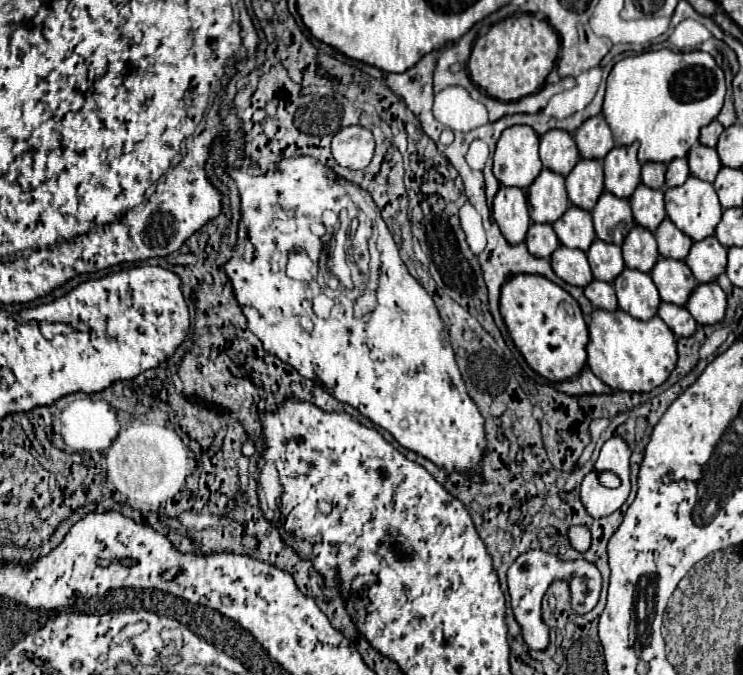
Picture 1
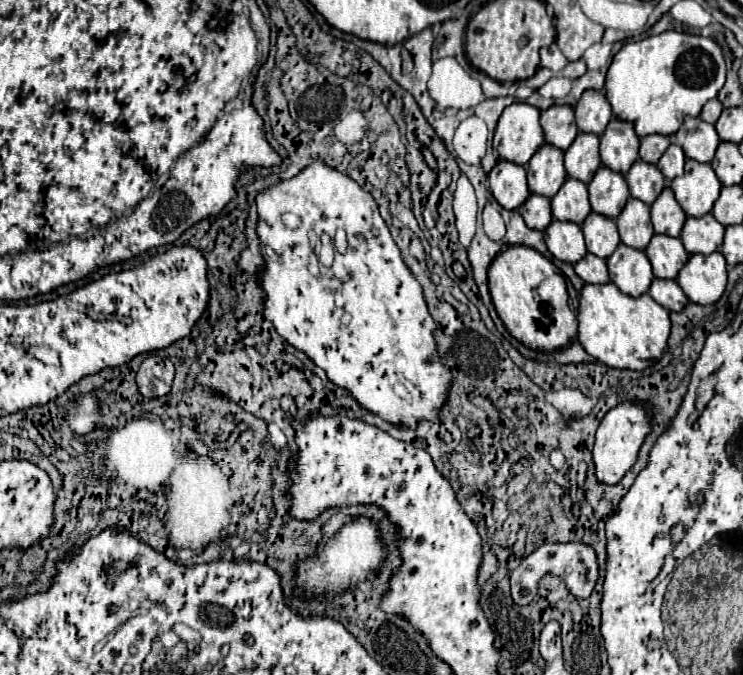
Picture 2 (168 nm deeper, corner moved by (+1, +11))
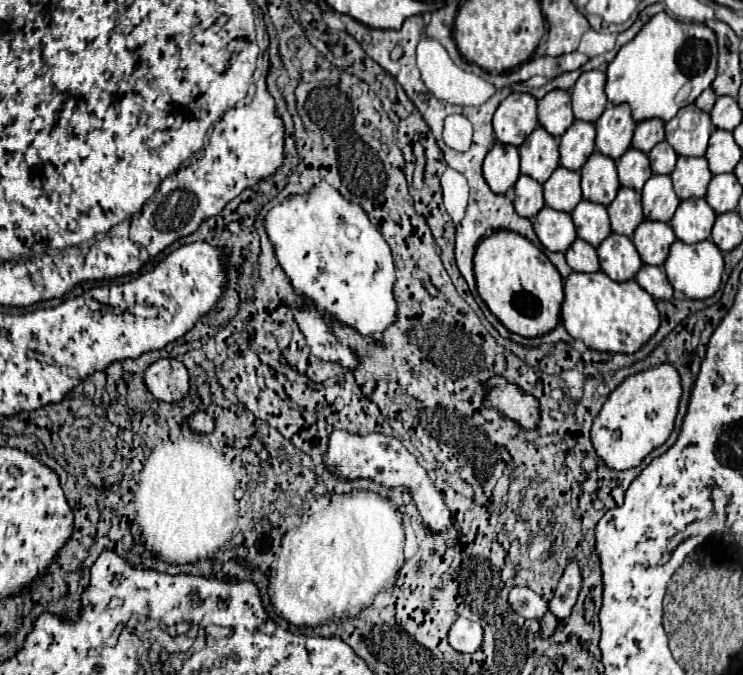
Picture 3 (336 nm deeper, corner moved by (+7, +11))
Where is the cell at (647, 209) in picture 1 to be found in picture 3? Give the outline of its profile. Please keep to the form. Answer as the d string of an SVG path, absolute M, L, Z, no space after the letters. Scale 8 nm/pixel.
M629 148L617 160L617 170L619 170L619 182L621 182L621 186L633 188L637 192L641 192L643 184L653 176L647 154L639 152L635 148Z

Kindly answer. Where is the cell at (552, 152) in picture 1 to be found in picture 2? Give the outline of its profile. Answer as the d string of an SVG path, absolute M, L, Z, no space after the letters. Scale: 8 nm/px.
M557 104L541 112L541 126L545 132L545 142L561 150L567 150L579 132L575 126L573 108L557 106Z

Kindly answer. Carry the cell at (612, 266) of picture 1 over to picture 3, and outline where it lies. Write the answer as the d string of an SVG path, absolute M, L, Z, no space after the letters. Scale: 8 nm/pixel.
M581 200L571 216L577 228L577 236L593 248L597 248L611 234L607 208L603 208L603 204L591 204L589 200Z

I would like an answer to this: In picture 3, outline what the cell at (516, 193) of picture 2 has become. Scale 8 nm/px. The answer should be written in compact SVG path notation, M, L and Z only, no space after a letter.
M495 142L491 152L485 156L483 176L495 194L505 194L509 188L513 188L519 178L517 148Z

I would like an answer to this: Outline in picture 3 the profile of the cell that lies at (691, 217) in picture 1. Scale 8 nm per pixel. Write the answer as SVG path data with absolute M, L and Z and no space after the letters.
M681 156L677 160L675 170L671 172L673 188L679 200L689 200L689 198L705 198L707 186L711 182L711 172L707 168L705 158L687 158Z

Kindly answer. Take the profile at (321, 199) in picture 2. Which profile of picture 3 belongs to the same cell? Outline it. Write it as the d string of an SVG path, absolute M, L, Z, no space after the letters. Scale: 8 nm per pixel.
M325 180L301 194L287 196L265 214L263 224L295 294L307 300L291 308L291 312L311 354L355 370L361 364L361 356L355 348L341 344L331 330L331 322L349 326L361 336L367 336L373 344L383 346L383 334L395 324L399 314L393 292L395 266L389 244L371 222L369 214Z

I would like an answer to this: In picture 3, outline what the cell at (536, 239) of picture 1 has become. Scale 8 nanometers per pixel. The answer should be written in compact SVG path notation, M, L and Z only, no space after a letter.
M521 176L517 180L515 188L515 210L521 218L529 218L533 220L537 216L537 212L545 206L543 200L543 186L537 180L531 180L529 176Z

